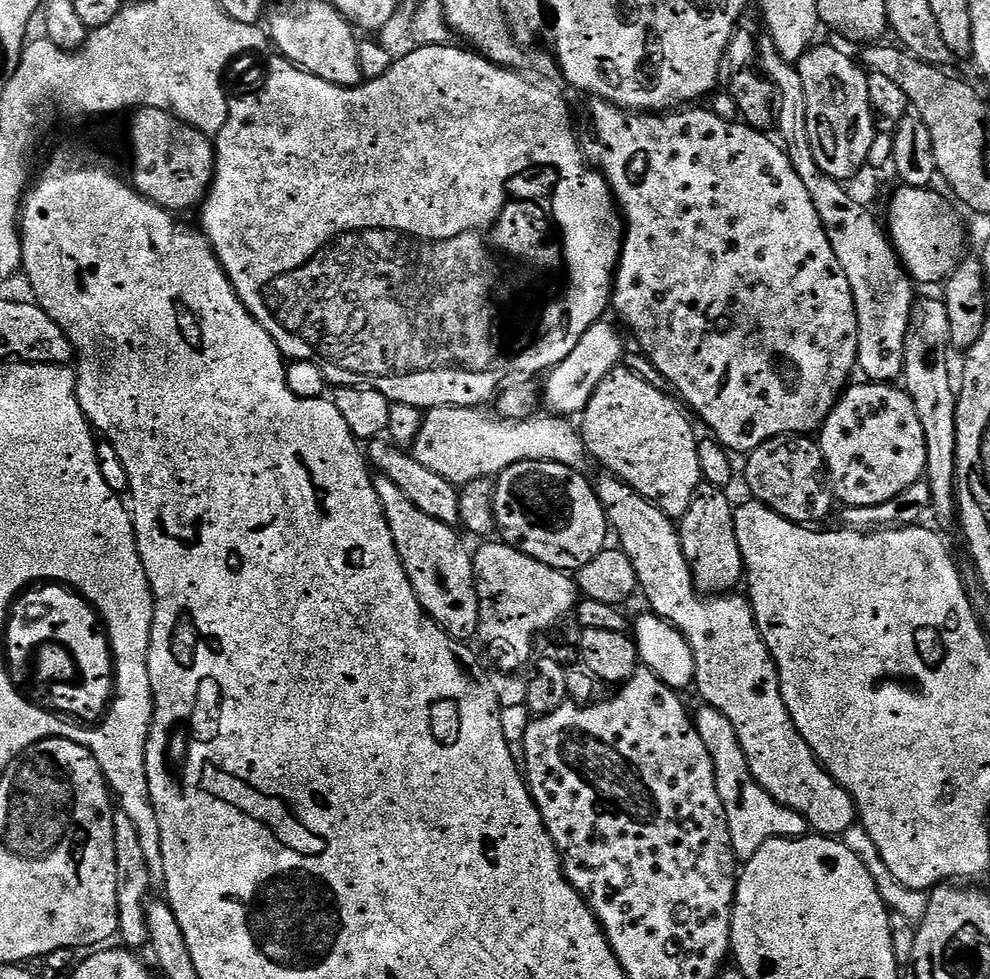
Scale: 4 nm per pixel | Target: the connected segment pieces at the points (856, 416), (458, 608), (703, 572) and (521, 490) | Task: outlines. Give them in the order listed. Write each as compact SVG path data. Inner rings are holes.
M853 383L841 395L818 432L818 443L824 460L828 463L828 479L833 493L841 505L849 508L890 502L890 498L902 494L902 490L914 486L925 475L928 457L928 439L918 418L918 410L903 387L895 383L863 383Z
M377 475L375 482L376 493L386 514L386 522L392 531L394 546L410 578L410 586L414 586L414 594L418 602L424 607L425 612L455 640L471 641L471 636L475 637L480 630L480 599L476 589L476 565L470 548L468 552L467 546L460 541L459 531L456 528L438 522L438 518L430 518L430 514L422 514L422 510L418 510L418 506L414 506L414 502L410 502L410 498L406 498L406 494L402 494L402 490L398 490L394 482L390 482L390 478Z
M705 487L697 491L690 510L679 521L678 531L682 550L692 566L692 581L701 594L718 596L733 591L736 583L745 579L744 559L736 537L737 523L734 504L728 501L727 491Z
M527 460L518 462L495 477L492 497L498 536L503 543L518 549L522 554L534 558L560 572L575 574L586 562L603 552L609 543L610 525L600 499L596 497L593 481L583 472L575 472L570 466L562 466L549 460Z

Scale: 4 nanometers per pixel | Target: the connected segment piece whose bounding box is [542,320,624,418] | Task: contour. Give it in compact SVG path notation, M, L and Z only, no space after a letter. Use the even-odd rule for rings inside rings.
M600 321L582 336L582 342L570 352L560 364L549 371L546 386L542 388L542 400L551 413L570 418L581 415L589 404L594 390L601 384L602 378L617 367L624 356L619 334L608 325L607 321Z

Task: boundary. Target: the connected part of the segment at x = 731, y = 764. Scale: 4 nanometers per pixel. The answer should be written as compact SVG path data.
M704 704L695 709L696 729L710 753L710 762L714 762L714 778L718 786L718 798L722 798L722 806L726 810L726 826L730 826L730 842L737 861L747 862L766 846L771 840L798 840L809 835L808 820L801 812L782 806L754 777L746 762L746 754L742 750L742 742L738 742L738 730L734 730L734 722L722 714L714 706Z

